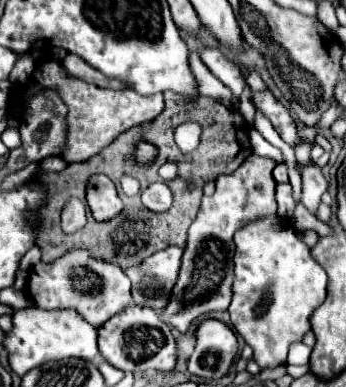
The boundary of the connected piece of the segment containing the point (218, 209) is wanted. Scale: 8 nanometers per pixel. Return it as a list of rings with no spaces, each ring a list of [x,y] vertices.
[[[251,155],[247,157],[241,167],[229,175],[219,175],[217,177],[217,189],[211,197],[203,197],[201,201],[201,209],[197,213],[197,219],[191,223],[189,231],[187,231],[187,245],[183,249],[183,257],[181,257],[181,269],[179,269],[179,279],[171,291],[169,303],[163,307],[165,319],[171,327],[175,327],[179,333],[185,333],[189,329],[189,325],[211,311],[227,311],[229,303],[231,303],[231,295],[233,295],[233,255],[235,255],[235,243],[233,243],[233,235],[239,227],[245,227],[251,221],[257,219],[265,219],[273,213],[277,213],[277,201],[275,201],[275,181],[273,181],[273,167],[277,163],[267,159],[267,157],[257,157]]]

